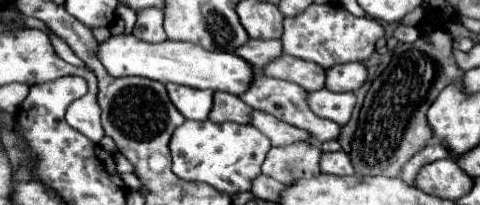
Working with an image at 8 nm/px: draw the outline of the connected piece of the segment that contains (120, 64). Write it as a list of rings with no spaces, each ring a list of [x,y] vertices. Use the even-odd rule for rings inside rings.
[[[118,34],[98,44],[96,56],[104,64],[108,74],[114,78],[142,76],[162,84],[174,82],[174,84],[182,84],[190,88],[210,88],[210,90],[220,90],[228,94],[242,94],[244,90],[248,90],[254,78],[254,68],[242,58],[238,58],[236,54],[208,52],[202,46],[192,42],[164,40],[164,42],[152,44],[152,42],[142,42],[140,38],[134,38],[134,34]]]

